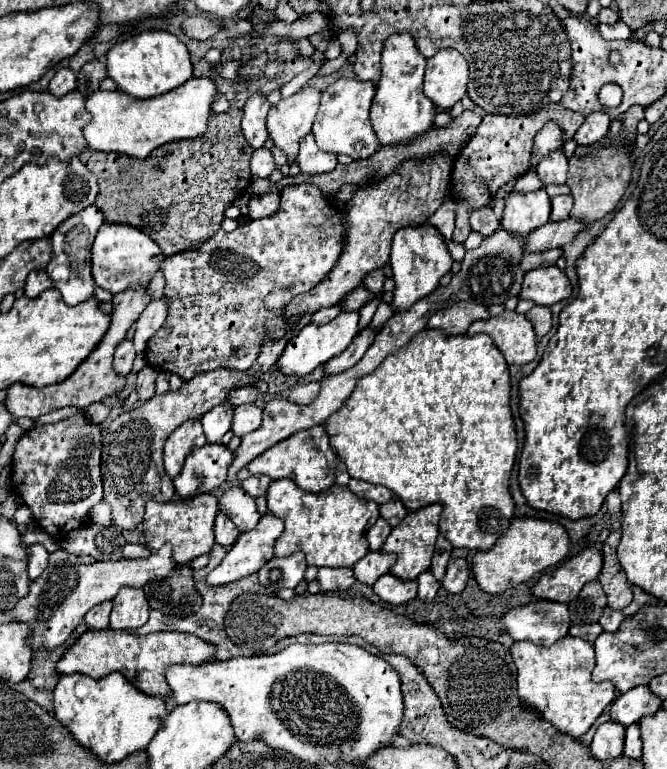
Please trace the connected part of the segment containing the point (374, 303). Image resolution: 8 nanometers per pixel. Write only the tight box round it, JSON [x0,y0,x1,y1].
[361,292,381,330]

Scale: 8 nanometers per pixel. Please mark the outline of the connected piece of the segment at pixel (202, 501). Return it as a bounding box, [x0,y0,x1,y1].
[141,492,219,564]

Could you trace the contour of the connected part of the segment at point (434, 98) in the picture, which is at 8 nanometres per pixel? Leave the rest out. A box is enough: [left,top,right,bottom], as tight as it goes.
[425,50,469,108]

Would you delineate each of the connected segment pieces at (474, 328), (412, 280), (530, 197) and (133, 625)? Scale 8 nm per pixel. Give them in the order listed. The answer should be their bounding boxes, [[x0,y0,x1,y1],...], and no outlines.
[[467,310,537,366],[391,224,451,314],[501,188,551,234],[111,588,149,632]]

